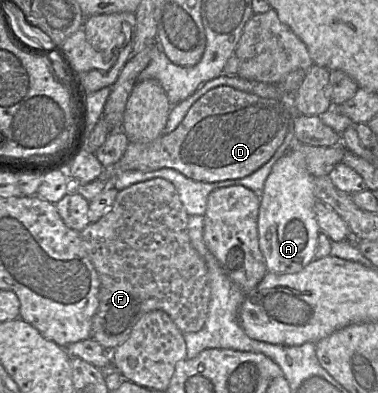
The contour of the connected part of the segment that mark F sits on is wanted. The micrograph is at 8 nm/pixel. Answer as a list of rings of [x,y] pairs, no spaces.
[[[153,178],[120,190],[104,215],[80,232],[100,280],[99,306],[92,319],[91,338],[106,350],[113,351],[123,343],[139,319],[154,310],[167,313],[182,333],[203,328],[211,296],[209,272],[204,258],[192,246],[188,216],[174,185],[163,178]]]

